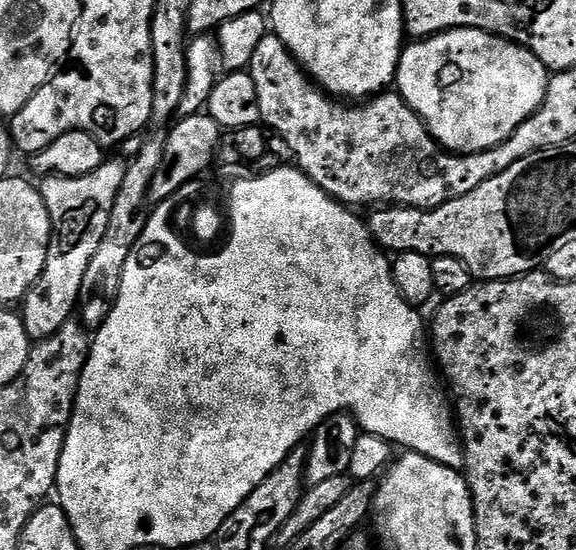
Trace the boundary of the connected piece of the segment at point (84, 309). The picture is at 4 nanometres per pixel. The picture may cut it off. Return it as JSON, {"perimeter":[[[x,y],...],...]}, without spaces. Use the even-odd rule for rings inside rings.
{"perimeter":[[[160,133],[150,139],[144,138],[141,153],[126,164],[121,181],[121,189],[117,189],[117,201],[113,201],[113,213],[109,213],[109,225],[105,229],[105,237],[101,237],[101,245],[97,245],[97,253],[93,253],[93,261],[89,261],[89,269],[85,269],[85,281],[81,281],[78,314],[81,322],[88,329],[103,326],[111,304],[119,293],[119,278],[123,276],[125,261],[129,261],[129,253],[138,245],[141,233],[147,224],[151,182],[161,169],[161,161],[167,145],[166,134]]]}

